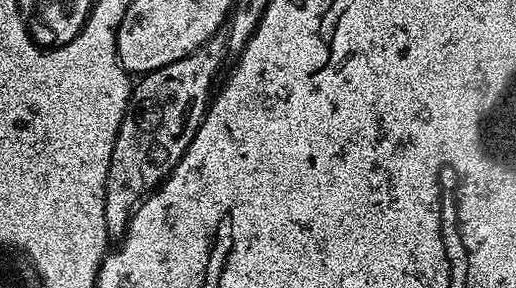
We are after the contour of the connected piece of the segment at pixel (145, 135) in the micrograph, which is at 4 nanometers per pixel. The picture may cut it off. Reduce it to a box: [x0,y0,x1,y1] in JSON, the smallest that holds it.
[104,32,228,235]

